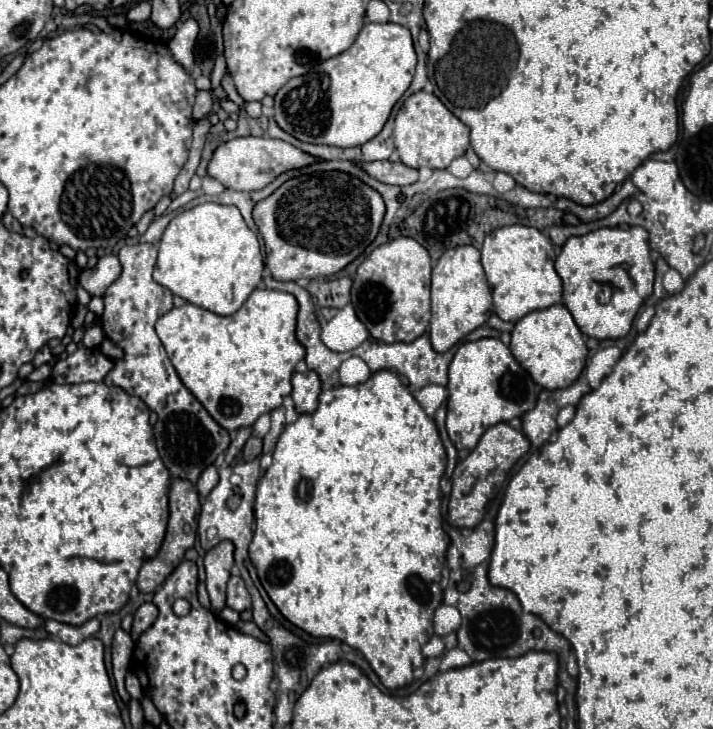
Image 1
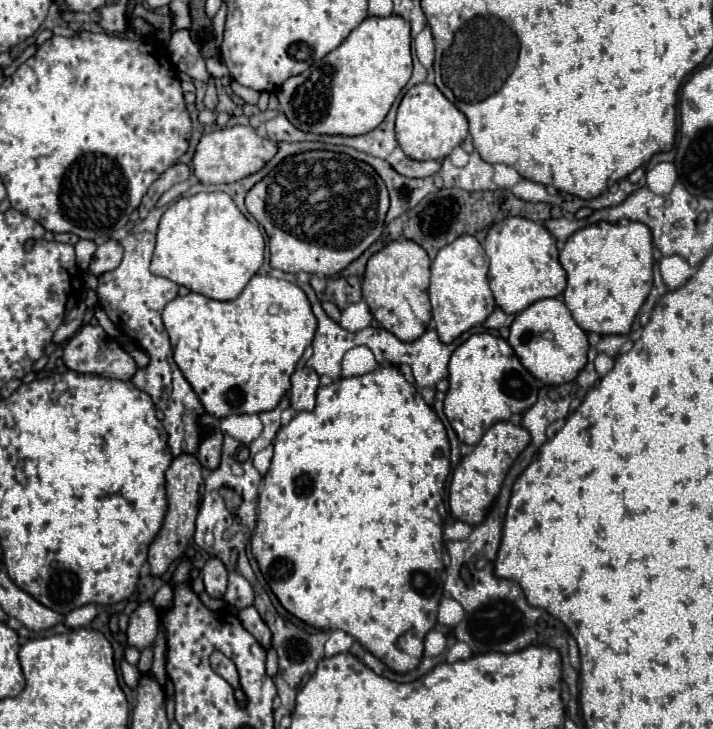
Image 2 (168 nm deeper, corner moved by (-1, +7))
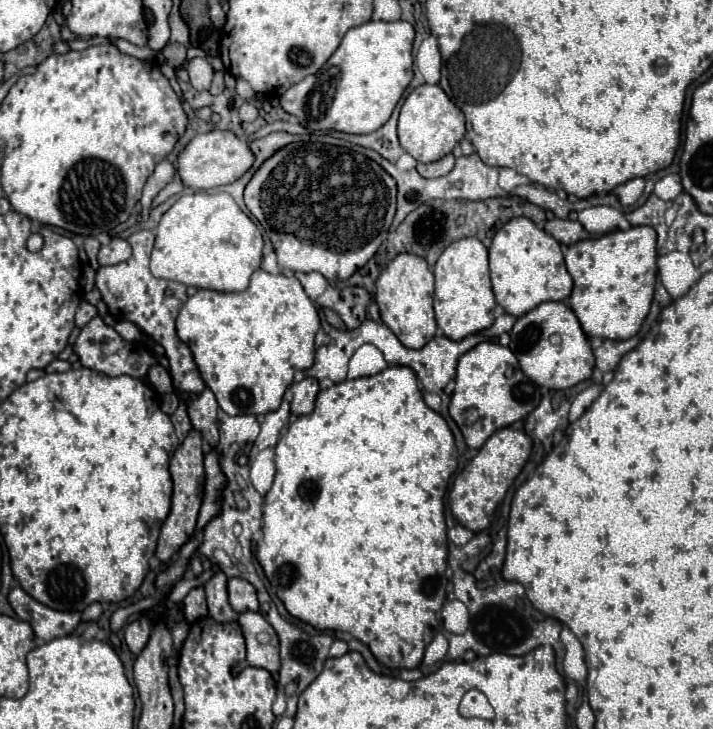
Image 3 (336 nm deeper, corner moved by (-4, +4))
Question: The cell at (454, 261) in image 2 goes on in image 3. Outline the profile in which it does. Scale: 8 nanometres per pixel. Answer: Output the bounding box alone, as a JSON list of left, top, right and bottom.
[434,237,496,341]

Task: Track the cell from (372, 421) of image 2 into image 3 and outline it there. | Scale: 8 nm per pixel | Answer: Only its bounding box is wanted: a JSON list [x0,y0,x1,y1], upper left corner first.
[256,367,458,669]

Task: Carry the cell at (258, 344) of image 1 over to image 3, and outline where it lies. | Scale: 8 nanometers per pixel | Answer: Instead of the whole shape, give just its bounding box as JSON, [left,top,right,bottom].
[176,269,320,415]

